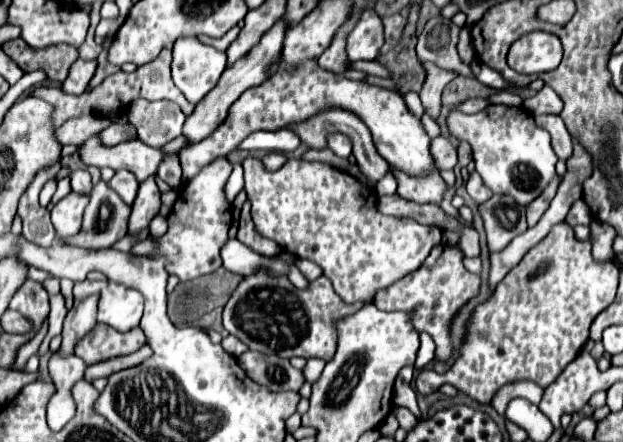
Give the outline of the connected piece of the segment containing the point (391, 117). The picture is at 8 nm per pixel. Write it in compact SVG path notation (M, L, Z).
M304 62L304 66L300 66L300 70L292 70L292 74L280 74L280 78L272 78L272 82L266 80L260 86L246 90L232 104L226 122L222 122L208 138L196 142L196 146L182 148L180 166L184 170L184 180L192 178L202 166L216 160L218 156L228 156L248 134L256 130L276 130L292 122L302 122L304 118L310 118L312 114L324 110L324 106L344 106L360 114L362 122L372 132L376 150L392 168L412 178L426 178L438 170L430 154L430 136L426 134L420 118L408 110L404 98L398 92L368 86L366 82L346 80L342 74L322 70L316 62Z

